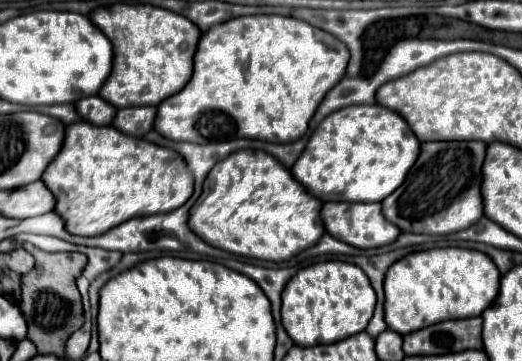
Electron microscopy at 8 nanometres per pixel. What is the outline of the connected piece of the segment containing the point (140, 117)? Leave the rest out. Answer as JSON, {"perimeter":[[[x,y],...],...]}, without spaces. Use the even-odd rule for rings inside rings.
{"perimeter":[[[128,107],[128,109],[118,109],[112,125],[116,125],[116,129],[120,129],[122,133],[128,133],[132,137],[142,137],[152,129],[154,117],[156,117],[156,107]]]}

